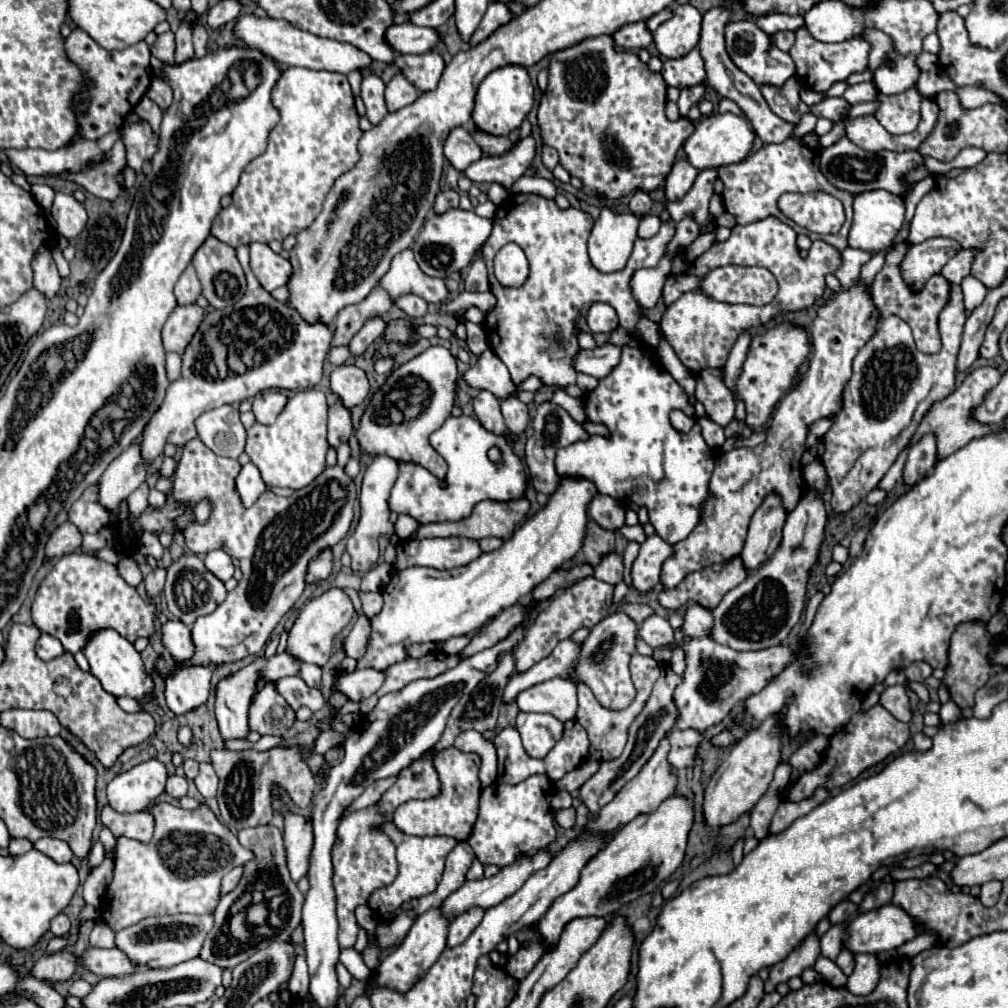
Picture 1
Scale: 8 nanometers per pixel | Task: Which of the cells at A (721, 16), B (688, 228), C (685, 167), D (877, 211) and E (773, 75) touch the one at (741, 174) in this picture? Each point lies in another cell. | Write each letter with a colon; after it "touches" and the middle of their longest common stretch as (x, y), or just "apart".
A: touches (777, 143)
B: apart
C: apart
D: touches (851, 220)
E: apart

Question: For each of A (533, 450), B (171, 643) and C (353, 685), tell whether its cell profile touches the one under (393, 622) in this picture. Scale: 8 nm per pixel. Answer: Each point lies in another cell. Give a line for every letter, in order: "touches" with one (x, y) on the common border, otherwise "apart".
A: touches (556, 487)
B: apart
C: touches (370, 668)

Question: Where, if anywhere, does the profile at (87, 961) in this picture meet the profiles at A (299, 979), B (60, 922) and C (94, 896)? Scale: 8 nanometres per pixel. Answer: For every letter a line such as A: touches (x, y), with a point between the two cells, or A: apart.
A: apart
B: apart
C: apart

